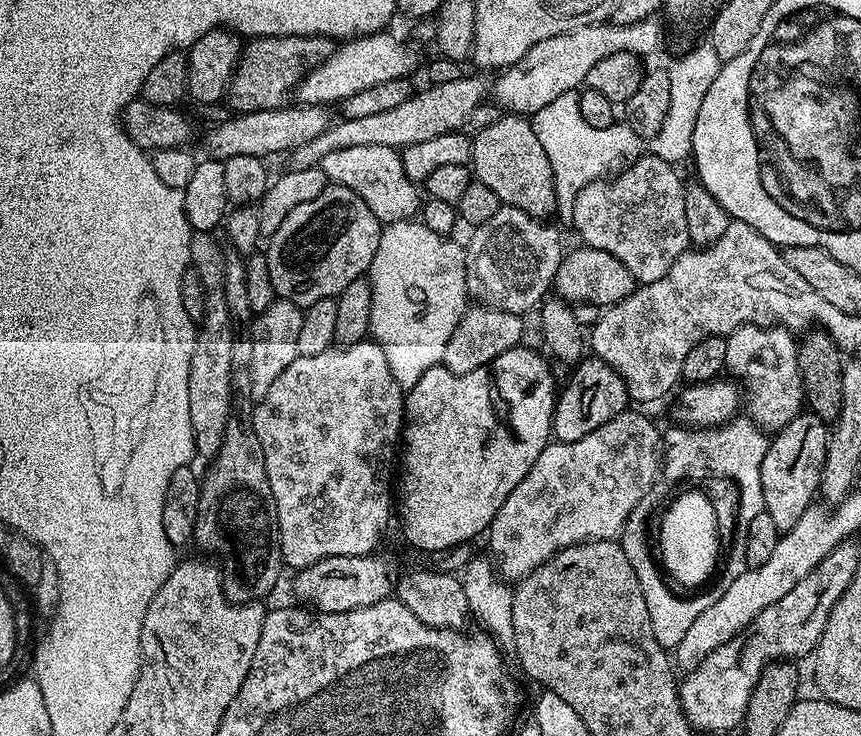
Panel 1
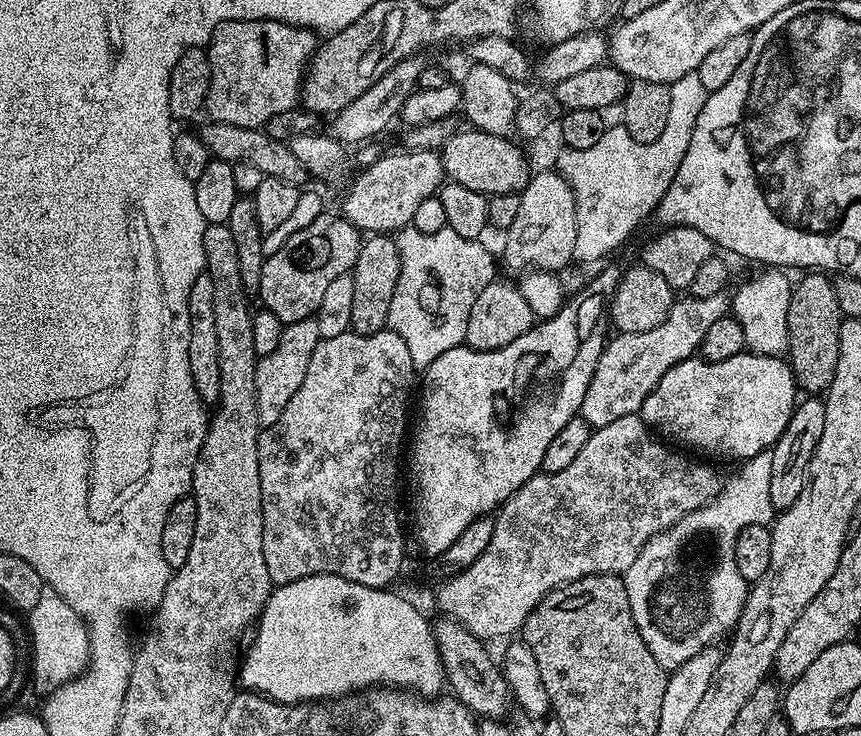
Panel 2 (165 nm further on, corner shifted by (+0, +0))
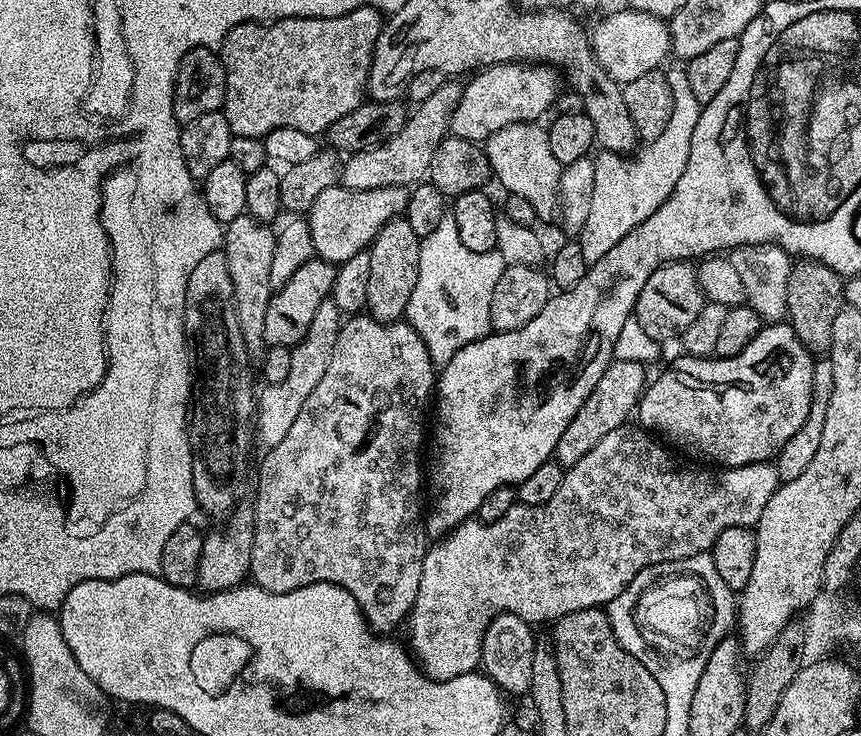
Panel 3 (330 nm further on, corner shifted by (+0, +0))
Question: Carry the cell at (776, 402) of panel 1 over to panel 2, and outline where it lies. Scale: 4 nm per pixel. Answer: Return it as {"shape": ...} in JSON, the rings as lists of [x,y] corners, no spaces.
{"shape":[[[760,270],[757,276],[744,280],[730,296],[730,312],[742,322],[742,334],[746,336],[745,349],[763,356],[783,357],[788,351],[790,326],[786,326],[786,314],[790,314],[790,298],[793,281],[787,280],[780,270]]]}

